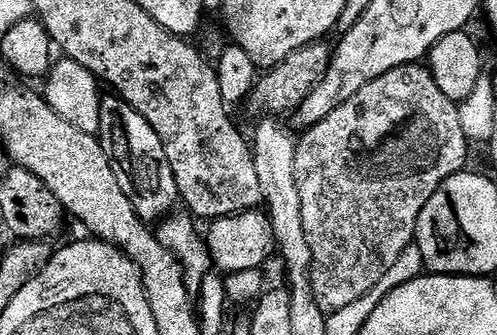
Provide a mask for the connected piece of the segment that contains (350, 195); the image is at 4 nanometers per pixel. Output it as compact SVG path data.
M420 62L403 64L382 74L382 78L374 78L374 82L362 86L362 90L358 90L358 94L354 94L354 98L350 98L350 102L342 102L342 106L338 106L338 110L326 114L326 118L322 118L322 122L307 129L301 136L304 137L296 140L294 182L298 186L298 199L302 202L302 230L305 231L306 243L310 246L312 255L314 298L318 302L318 306L327 314L342 310L342 306L350 306L350 302L358 302L358 298L362 298L362 294L366 294L366 290L374 290L374 286L378 286L378 278L382 278L382 274L386 274L386 270L390 270L390 266L394 266L398 254L402 254L402 250L406 250L406 246L415 241L418 218L422 214L426 202L430 202L430 198L434 198L438 186L442 186L442 182L446 182L446 178L457 176L458 173L469 167L470 142L462 134L462 118L457 101L446 98L446 94L442 94L442 90L438 90L438 82L434 82L431 71Z

